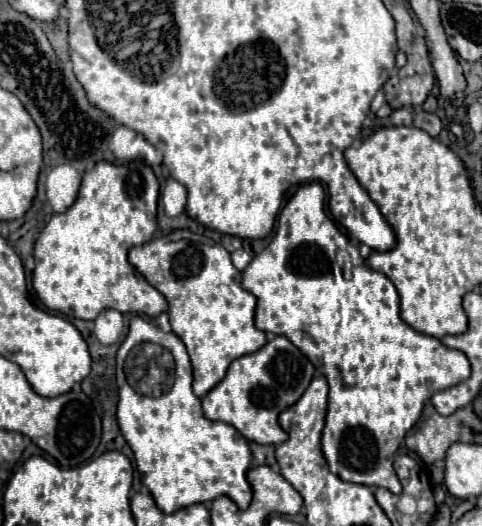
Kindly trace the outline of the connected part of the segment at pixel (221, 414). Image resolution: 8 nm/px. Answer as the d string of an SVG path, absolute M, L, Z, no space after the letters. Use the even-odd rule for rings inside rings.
M277 335L265 347L255 353L235 359L223 381L219 381L203 399L203 413L211 421L223 421L233 425L247 441L261 445L279 445L287 439L287 433L279 427L277 417L283 409L293 405L315 375L313 363L287 339Z

